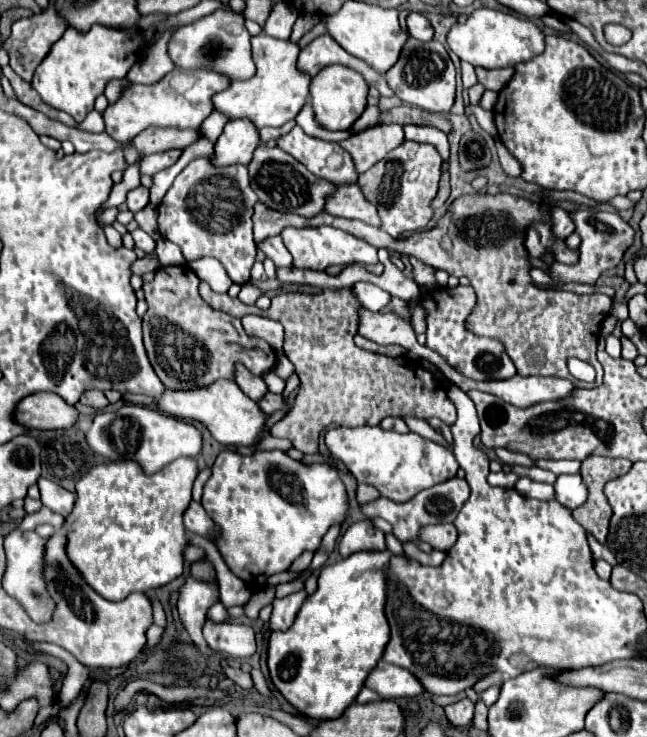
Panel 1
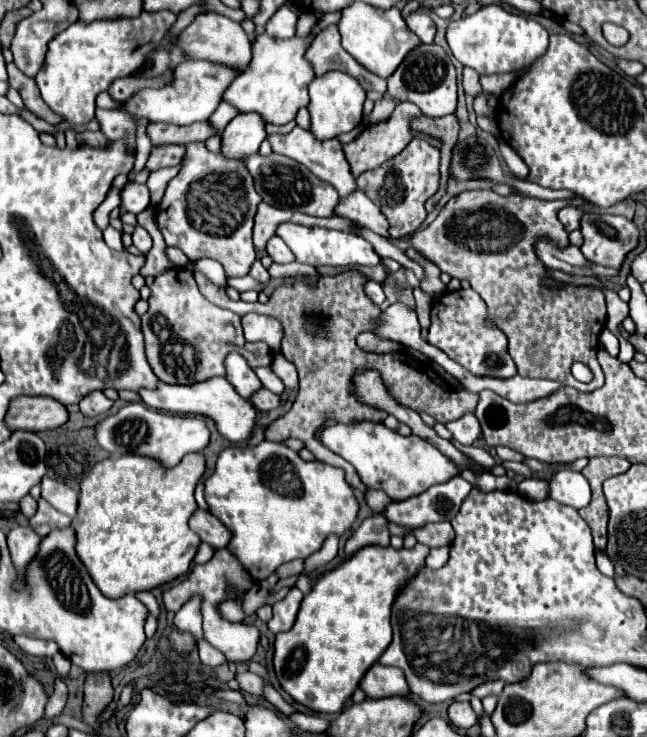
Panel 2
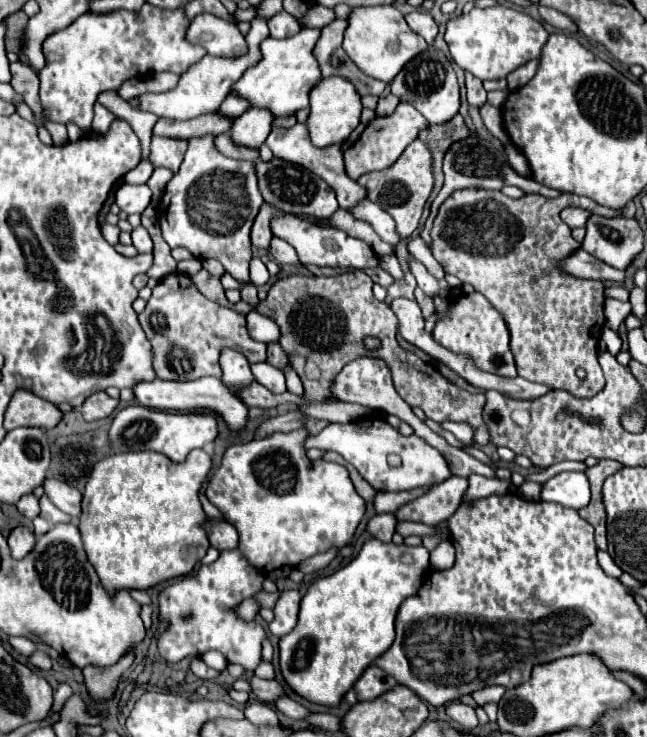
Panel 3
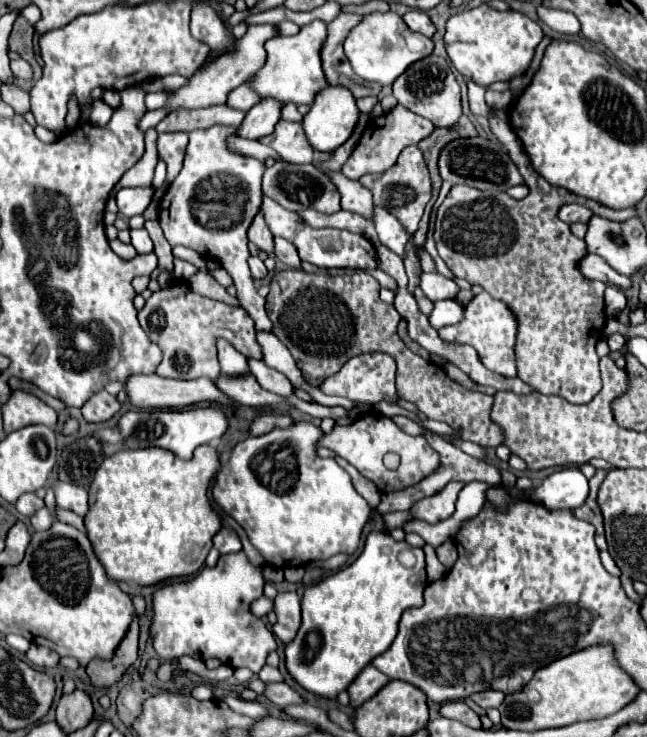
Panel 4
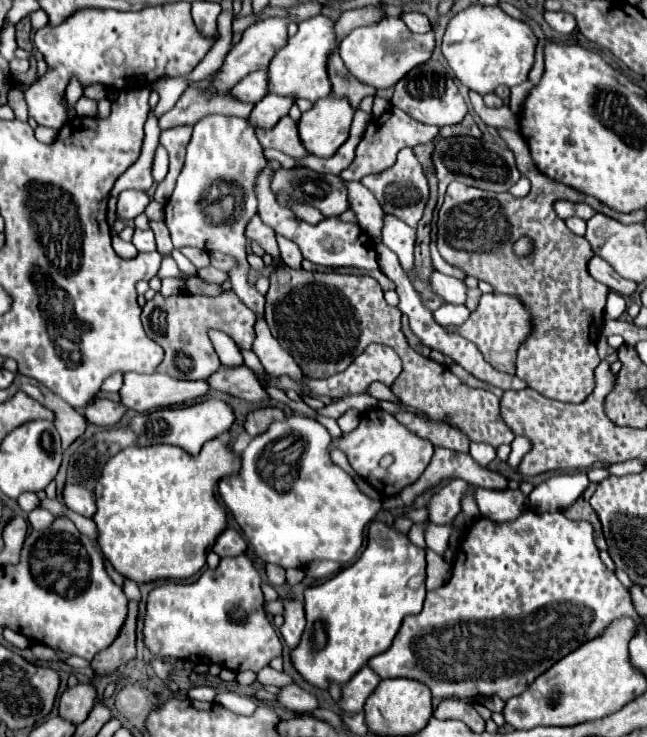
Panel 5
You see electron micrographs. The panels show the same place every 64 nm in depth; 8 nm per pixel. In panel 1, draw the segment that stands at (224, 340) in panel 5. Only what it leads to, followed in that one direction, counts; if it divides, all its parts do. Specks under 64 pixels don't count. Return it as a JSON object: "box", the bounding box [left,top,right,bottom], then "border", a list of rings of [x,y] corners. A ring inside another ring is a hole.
{"box":[236,366,268,402],"border":[[[242,366],[236,370],[236,384],[242,388],[242,392],[252,398],[254,402],[262,400],[262,396],[266,396],[268,388],[266,388],[266,382],[258,376],[252,376],[248,370],[244,370]]]}

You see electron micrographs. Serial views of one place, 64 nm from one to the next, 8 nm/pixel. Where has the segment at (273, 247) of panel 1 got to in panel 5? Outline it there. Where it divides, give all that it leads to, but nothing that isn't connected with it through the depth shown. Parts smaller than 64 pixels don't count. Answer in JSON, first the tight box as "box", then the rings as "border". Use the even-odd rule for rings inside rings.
{"box":[276,236,302,268],"border":[[[276,236],[276,240],[278,240],[278,248],[280,248],[280,258],[282,258],[282,262],[284,262],[286,266],[290,266],[290,268],[300,268],[300,262],[302,262],[300,248],[298,248],[292,240],[288,240],[288,238],[284,238],[284,236]]]}

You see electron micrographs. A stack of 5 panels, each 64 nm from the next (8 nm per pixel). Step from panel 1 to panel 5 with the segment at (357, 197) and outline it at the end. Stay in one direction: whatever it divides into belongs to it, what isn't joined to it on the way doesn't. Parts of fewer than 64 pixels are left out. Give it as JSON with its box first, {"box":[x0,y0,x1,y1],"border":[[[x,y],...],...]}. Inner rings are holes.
{"box":[382,214,416,272],"border":[[[384,214],[384,228],[382,228],[382,244],[386,244],[398,258],[406,272],[414,266],[414,240],[416,230],[406,226],[392,214]]]}

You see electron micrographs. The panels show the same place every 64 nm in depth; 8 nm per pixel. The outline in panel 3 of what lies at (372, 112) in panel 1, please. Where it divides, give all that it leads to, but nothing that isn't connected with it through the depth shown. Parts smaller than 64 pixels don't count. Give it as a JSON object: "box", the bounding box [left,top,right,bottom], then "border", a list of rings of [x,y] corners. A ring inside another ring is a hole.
{"box":[376,94,400,116],"border":[[[392,94],[382,96],[382,98],[378,100],[378,106],[376,106],[376,116],[388,116],[388,114],[392,114],[392,112],[396,110],[398,102],[400,102],[400,100],[396,100]]]}

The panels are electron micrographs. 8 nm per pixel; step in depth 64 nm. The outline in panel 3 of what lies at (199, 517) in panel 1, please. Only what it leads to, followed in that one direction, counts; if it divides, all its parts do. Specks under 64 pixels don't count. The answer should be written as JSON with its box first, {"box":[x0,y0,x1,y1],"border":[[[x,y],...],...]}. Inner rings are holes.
{"box":[202,518,238,550],"border":[[[206,518],[202,528],[208,534],[208,540],[216,550],[232,550],[232,548],[236,548],[238,532],[228,522],[216,520],[216,518]]]}

